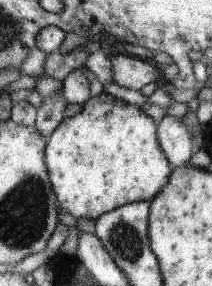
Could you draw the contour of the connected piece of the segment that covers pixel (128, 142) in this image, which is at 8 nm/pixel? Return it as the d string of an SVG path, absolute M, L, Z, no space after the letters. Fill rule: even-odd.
M101 93L83 104L80 113L66 117L47 138L45 162L60 211L75 218L96 220L102 214L137 202L150 202L168 184L172 168L158 144L157 123L138 105Z

